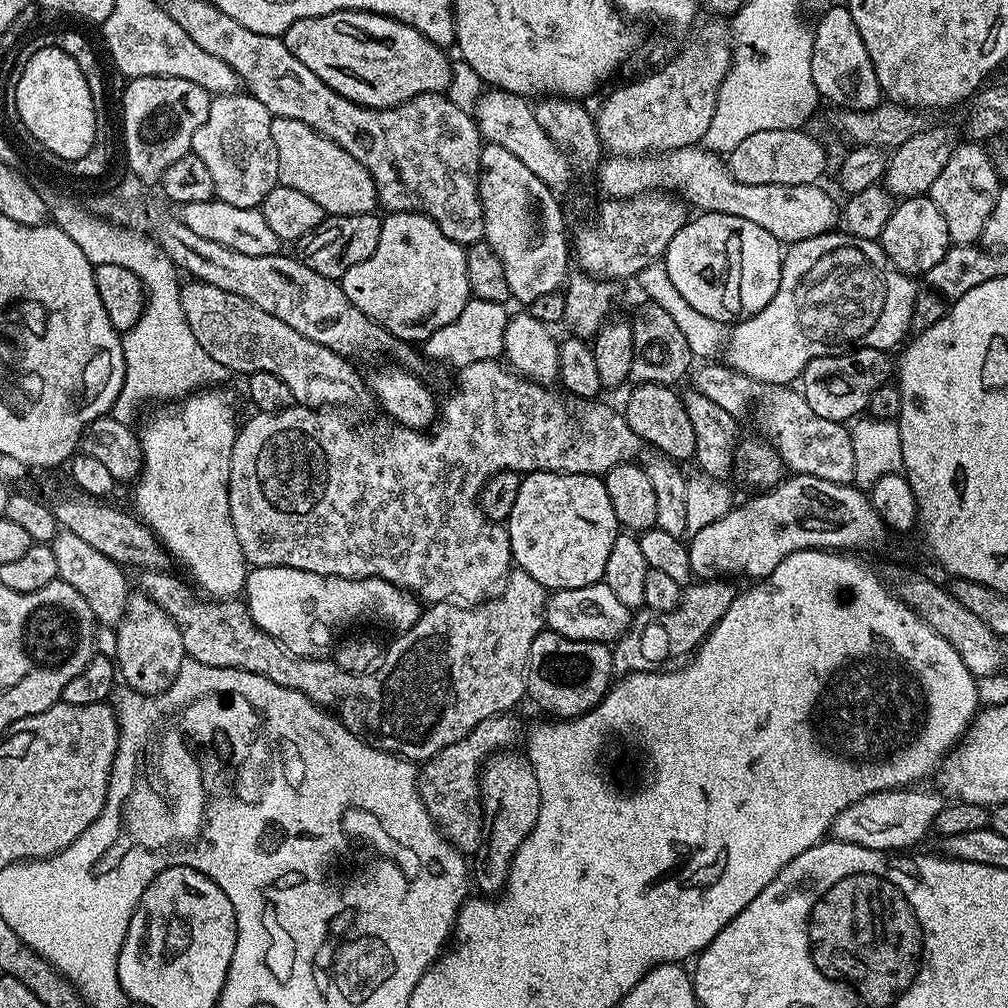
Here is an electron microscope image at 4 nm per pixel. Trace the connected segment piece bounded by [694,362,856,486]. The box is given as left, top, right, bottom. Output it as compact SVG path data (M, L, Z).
M708 362L705 368L695 369L695 391L706 394L710 402L722 406L722 410L731 416L743 418L749 412L753 426L761 432L757 433L775 448L789 473L822 478L826 482L845 486L855 481L852 433L847 427L843 428L845 425L841 421L814 414L803 391L795 387L763 384L760 380L751 380L737 372L727 363L712 363L716 362Z

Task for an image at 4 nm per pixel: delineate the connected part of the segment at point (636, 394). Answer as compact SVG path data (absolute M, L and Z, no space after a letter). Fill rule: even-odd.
M637 384L631 389L628 401L622 405L622 411L630 430L638 434L638 438L649 449L659 455L677 462L691 461L696 454L694 442L694 426L690 426L690 418L686 418L684 401L675 387L667 384Z

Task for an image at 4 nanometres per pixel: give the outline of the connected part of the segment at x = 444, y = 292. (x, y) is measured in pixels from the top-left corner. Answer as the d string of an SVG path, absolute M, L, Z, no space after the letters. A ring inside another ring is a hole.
M388 212L381 219L380 225L382 226L382 234L378 234L378 247L374 249L374 254L370 254L370 258L366 258L366 262L358 262L358 266L350 266L350 270L346 270L346 274L339 281L339 284L342 286L346 298L350 298L350 302L354 302L354 306L363 308L366 315L383 324L393 336L409 342L423 342L427 340L430 334L434 334L434 330L438 330L442 326L450 326L450 322L454 322L454 318L458 318L458 314L462 314L462 310L468 305L472 296L466 272L465 245L446 238L446 234L442 234L438 222L434 222L429 216L421 212Z

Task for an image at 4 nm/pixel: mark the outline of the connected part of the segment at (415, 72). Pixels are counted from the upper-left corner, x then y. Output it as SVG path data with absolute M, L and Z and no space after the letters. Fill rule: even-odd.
M335 12L302 18L284 32L282 39L290 54L318 74L330 90L338 90L342 98L367 108L393 108L420 94L444 94L451 82L453 61L448 58L449 53L418 34L414 26L406 26L392 16Z

